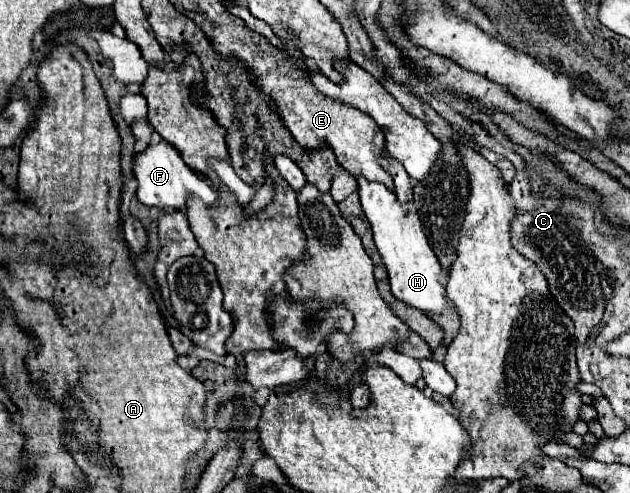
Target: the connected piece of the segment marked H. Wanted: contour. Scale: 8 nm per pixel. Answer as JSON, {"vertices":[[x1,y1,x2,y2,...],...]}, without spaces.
{"vertices":[[384,155,382,167,386,167,386,171,390,171,390,175,394,177,396,191,386,189,382,183,370,183,366,179,358,179,358,195,362,201,362,209,372,225,376,247,378,247,382,261,388,269,392,295,396,299,404,301,406,305,424,311,426,315,448,313,450,309,456,311,446,301,444,285,440,283,440,275,444,271,442,271,442,265,440,265,438,257,434,255,432,247,428,245,424,227,420,223,420,215,416,213,416,207,412,201,412,181,410,181,408,173,404,171,404,167,400,163,394,163,394,159,390,159,388,155]]}

